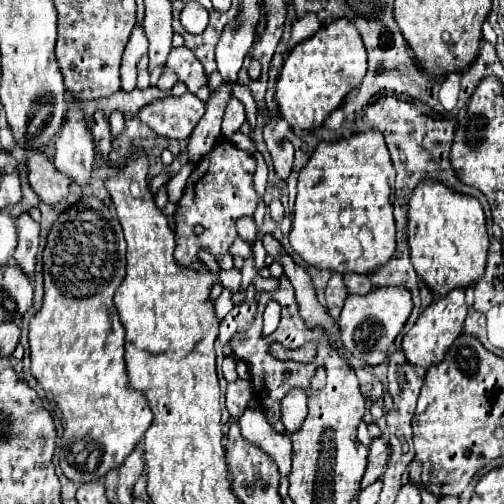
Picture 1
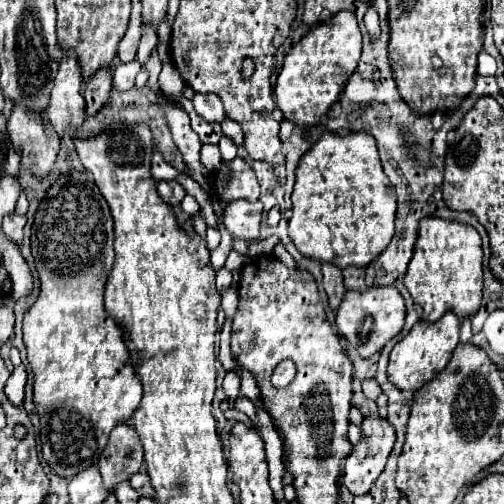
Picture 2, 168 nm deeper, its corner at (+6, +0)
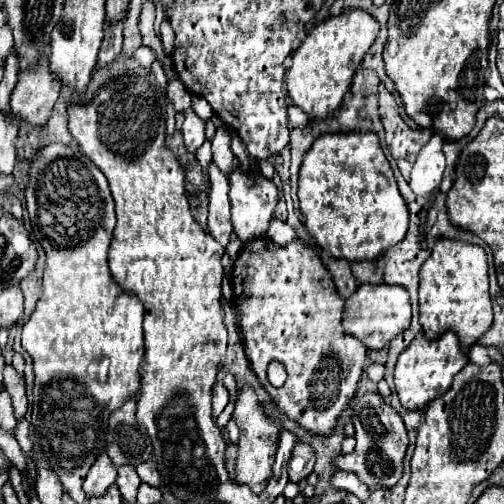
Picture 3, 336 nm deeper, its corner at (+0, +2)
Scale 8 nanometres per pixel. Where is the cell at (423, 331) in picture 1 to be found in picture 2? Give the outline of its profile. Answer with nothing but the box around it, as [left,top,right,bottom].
[389,312,461,390]

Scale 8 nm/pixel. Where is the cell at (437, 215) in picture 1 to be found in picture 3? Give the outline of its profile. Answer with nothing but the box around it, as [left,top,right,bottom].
[419,240,493,352]

